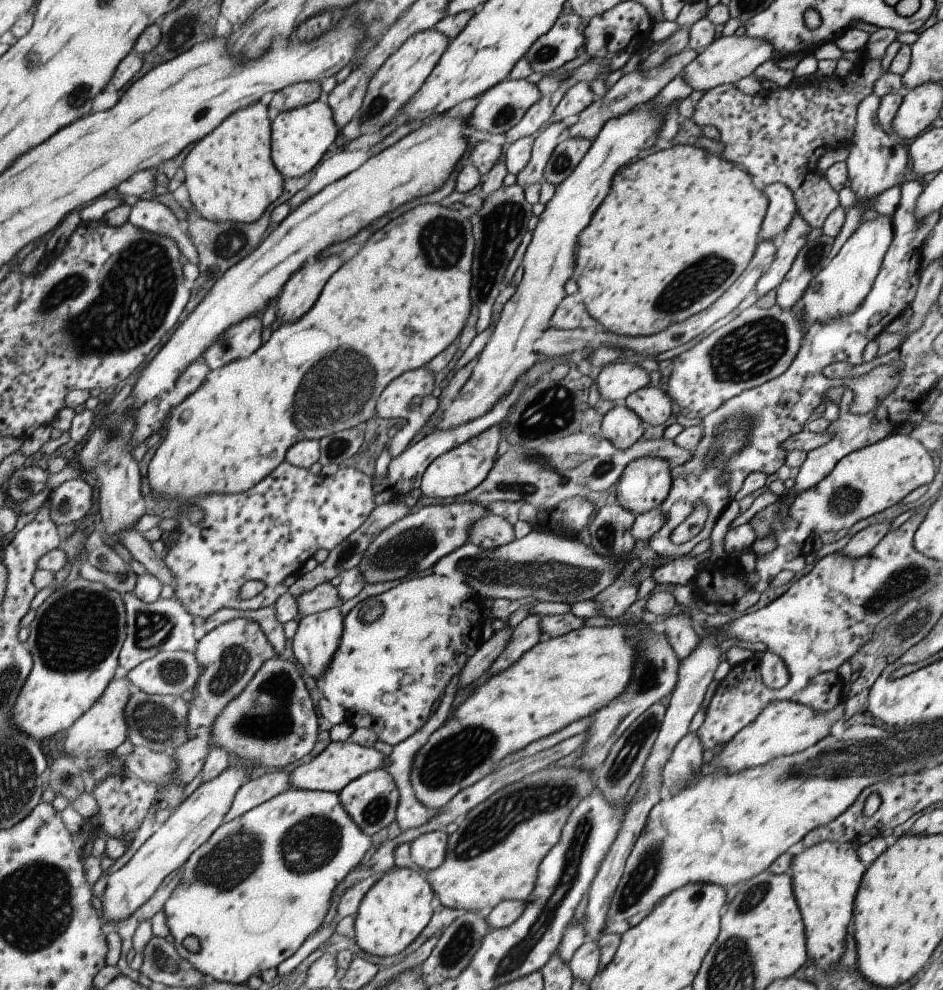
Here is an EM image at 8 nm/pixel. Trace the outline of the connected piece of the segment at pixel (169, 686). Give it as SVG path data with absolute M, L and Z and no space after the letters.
M161 651L129 670L126 678L141 692L180 697L195 686L199 664L194 652Z

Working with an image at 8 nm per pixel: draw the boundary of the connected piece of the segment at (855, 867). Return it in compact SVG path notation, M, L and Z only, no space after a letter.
M822 841L814 846L805 847L801 854L791 858L788 872L790 886L804 927L806 954L807 957L813 959L812 965L815 966L817 971L832 969L843 953L844 934L853 915L854 897L865 870L866 867L857 857L854 846L849 842Z

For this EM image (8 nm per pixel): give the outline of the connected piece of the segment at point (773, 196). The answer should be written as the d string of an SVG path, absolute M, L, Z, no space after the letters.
M780 183L768 185L762 194L767 198L768 206L758 233L758 241L776 241L796 214L794 199L791 192Z

